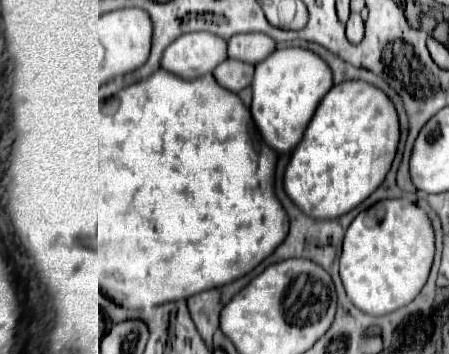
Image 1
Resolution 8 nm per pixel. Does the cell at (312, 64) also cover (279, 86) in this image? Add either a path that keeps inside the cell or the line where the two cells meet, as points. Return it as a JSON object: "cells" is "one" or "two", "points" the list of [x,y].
{"cells":"one","points":[[285,86]]}

